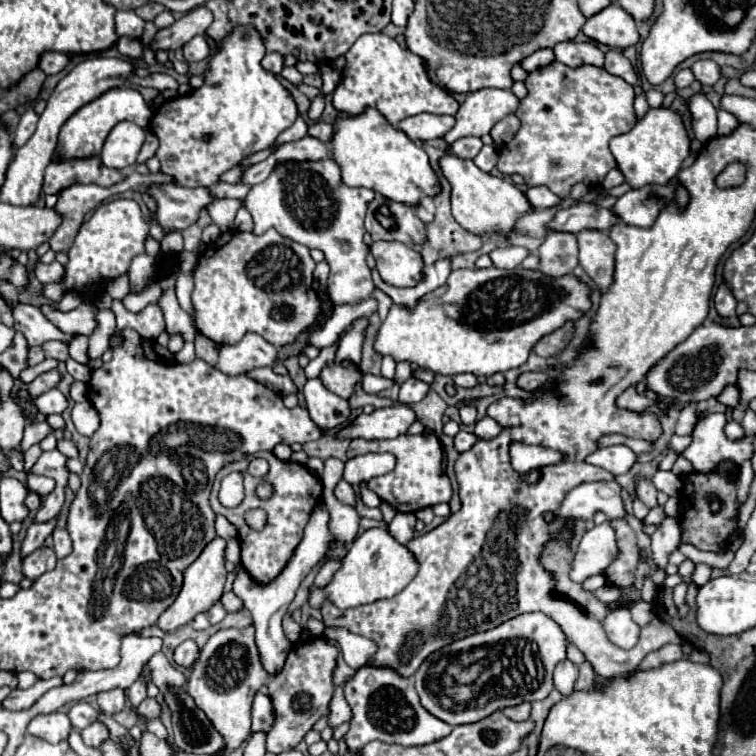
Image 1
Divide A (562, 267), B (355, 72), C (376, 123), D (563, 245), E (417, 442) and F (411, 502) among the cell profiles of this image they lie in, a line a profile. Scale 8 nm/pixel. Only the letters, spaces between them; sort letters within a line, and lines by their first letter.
A D
B
C
E F

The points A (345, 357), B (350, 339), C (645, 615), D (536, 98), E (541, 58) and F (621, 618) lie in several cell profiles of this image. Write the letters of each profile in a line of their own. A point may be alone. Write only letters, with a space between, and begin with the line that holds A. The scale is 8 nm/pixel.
A B
C
D
E
F

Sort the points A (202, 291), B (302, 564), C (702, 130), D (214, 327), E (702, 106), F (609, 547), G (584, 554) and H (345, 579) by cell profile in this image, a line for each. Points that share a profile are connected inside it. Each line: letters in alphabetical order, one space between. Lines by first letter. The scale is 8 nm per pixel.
A D
B
C E
F G
H

